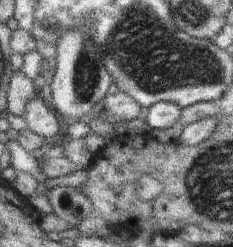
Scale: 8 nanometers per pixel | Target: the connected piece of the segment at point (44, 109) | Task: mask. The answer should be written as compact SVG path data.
M35 95L23 113L28 129L41 137L55 137L64 130L57 113L48 106L41 95Z

